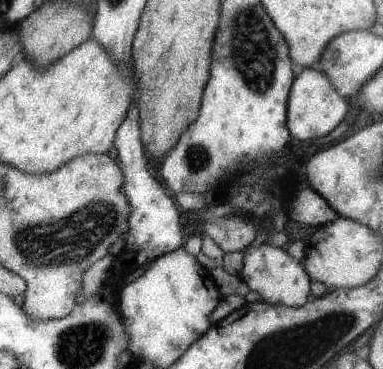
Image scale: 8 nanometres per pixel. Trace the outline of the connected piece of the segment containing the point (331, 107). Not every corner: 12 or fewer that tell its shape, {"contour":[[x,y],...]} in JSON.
{"contour":[[316,67],[291,82],[286,128],[298,143],[326,136],[346,116]]}

